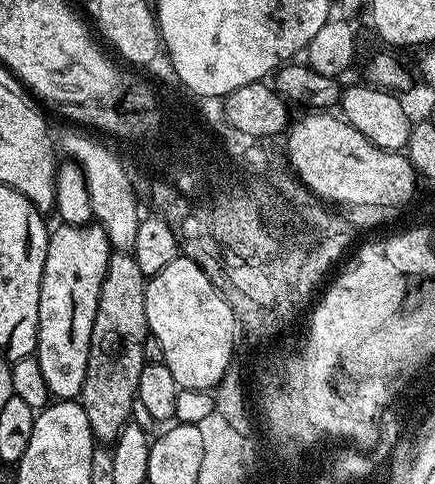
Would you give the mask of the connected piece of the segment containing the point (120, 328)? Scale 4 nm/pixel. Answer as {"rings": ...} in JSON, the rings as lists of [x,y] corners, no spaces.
{"rings":[[[114,251],[106,266],[98,296],[97,314],[90,337],[89,364],[79,401],[86,410],[91,432],[103,444],[111,444],[131,417],[131,404],[138,397],[137,383],[146,365],[143,342],[149,336],[145,316],[146,275],[137,265],[132,253]]]}

